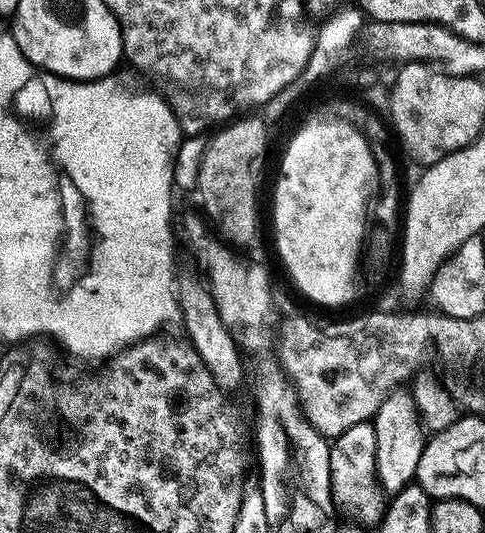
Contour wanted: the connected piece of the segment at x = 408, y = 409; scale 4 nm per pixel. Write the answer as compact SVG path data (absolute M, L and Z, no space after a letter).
M398 388L385 397L383 404L379 404L371 421L375 428L377 479L381 481L382 491L392 496L416 479L419 456L425 447L426 439L421 438L423 423L419 417L417 400L409 390Z

